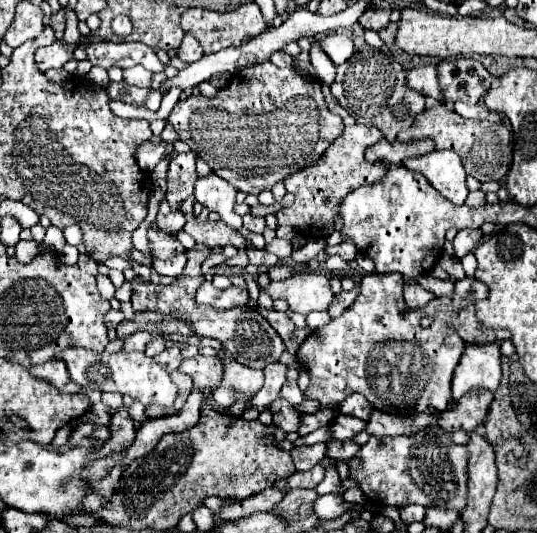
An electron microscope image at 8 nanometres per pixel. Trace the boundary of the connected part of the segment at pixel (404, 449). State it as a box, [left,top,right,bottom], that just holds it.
[347,423,467,511]

